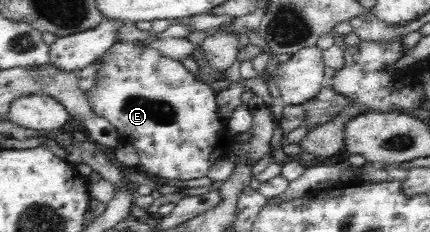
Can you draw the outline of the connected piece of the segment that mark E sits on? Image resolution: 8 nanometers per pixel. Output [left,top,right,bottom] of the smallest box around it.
[85,42,234,180]

